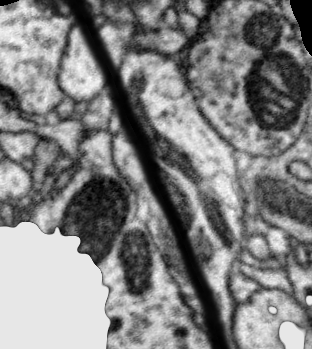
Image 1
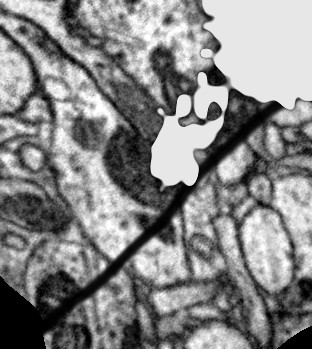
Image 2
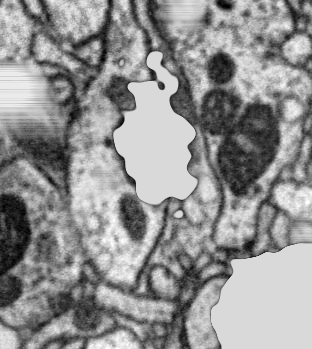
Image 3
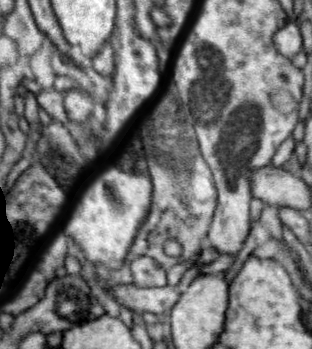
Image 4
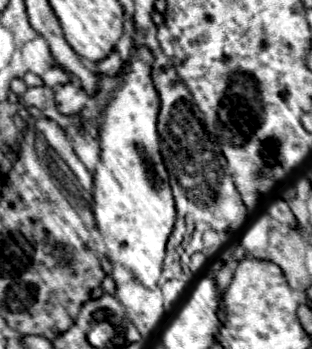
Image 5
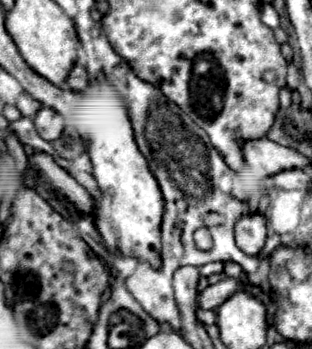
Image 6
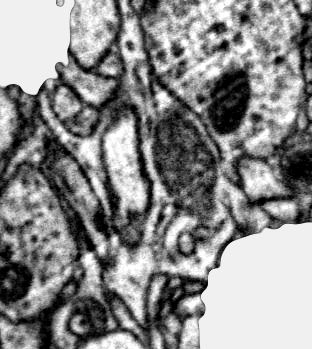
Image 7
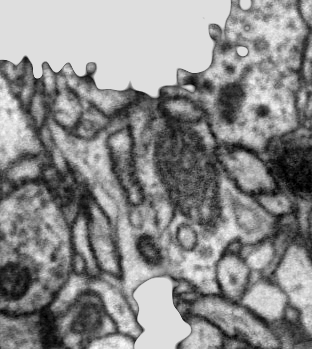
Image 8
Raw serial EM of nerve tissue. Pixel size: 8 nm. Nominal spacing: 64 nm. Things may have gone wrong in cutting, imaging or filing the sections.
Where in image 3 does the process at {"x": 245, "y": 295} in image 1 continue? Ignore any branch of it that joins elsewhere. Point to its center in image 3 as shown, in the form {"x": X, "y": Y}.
{"x": 91, "y": 52}

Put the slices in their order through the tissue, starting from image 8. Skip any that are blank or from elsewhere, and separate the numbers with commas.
8, 7, 6, 5, 4, 3, 2, 1

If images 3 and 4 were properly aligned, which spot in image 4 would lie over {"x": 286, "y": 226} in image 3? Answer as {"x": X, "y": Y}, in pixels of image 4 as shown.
{"x": 275, "y": 217}

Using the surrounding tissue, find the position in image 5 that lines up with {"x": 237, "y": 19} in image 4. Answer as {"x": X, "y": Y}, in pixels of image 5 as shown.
{"x": 266, "y": 41}

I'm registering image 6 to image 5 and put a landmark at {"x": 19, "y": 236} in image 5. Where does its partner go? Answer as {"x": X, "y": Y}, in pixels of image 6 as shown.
{"x": 25, "y": 264}

